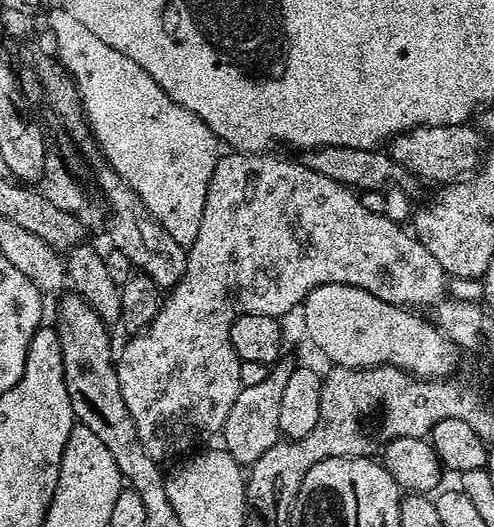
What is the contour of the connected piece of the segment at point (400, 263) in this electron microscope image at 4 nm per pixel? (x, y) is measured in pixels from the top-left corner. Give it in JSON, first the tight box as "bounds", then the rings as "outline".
{"bounds":[115,150,450,462],"outline":[[[235,150],[229,151],[227,154],[221,155],[218,166],[214,166],[214,174],[210,178],[210,186],[206,190],[206,210],[202,210],[202,226],[198,226],[198,238],[194,238],[194,242],[187,249],[188,261],[186,262],[186,270],[182,274],[180,281],[175,284],[172,289],[163,297],[158,314],[154,314],[154,322],[150,322],[150,326],[144,329],[143,332],[135,333],[124,344],[124,349],[119,349],[118,355],[115,357],[116,373],[118,374],[118,386],[122,390],[122,402],[126,402],[126,410],[130,410],[130,418],[134,418],[134,426],[138,430],[138,442],[142,442],[142,450],[146,450],[146,454],[150,454],[150,458],[157,462],[165,462],[171,456],[174,458],[183,457],[185,454],[191,453],[197,446],[203,442],[207,436],[212,436],[221,431],[226,422],[227,414],[230,412],[231,406],[234,405],[235,398],[241,389],[239,380],[239,368],[241,360],[234,354],[234,346],[230,346],[230,326],[242,314],[266,314],[267,316],[274,316],[277,318],[284,318],[287,312],[292,312],[303,305],[304,300],[314,291],[318,286],[326,286],[327,284],[349,284],[350,286],[358,286],[362,290],[366,290],[370,294],[374,294],[378,298],[382,298],[382,302],[390,302],[391,304],[401,305],[409,310],[420,310],[423,304],[427,306],[435,306],[445,299],[446,293],[449,291],[450,277],[448,273],[442,270],[442,266],[438,264],[438,258],[434,258],[434,254],[430,254],[430,250],[426,250],[426,246],[422,246],[422,242],[416,239],[415,235],[407,227],[401,226],[399,223],[391,221],[390,218],[384,216],[379,212],[371,212],[366,210],[366,206],[362,206],[359,195],[353,189],[348,188],[345,184],[334,182],[334,178],[326,178],[326,174],[318,174],[318,170],[310,170],[310,166],[306,166],[299,159],[283,160],[280,156],[272,156],[276,154],[269,154],[268,152],[238,152]]]}

